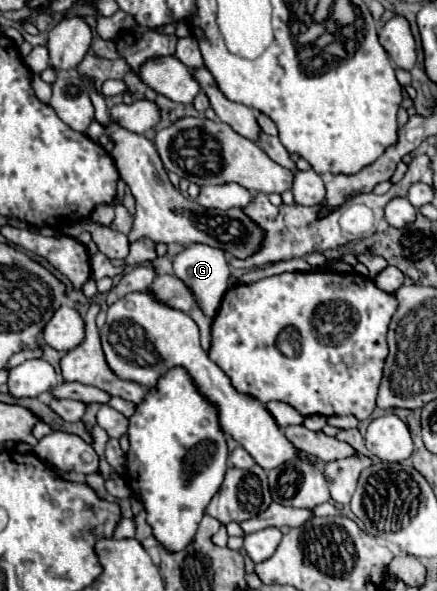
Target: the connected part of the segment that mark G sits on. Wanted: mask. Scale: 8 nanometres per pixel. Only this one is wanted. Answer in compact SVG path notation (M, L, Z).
M189 245L181 253L175 255L173 269L175 269L175 275L193 291L197 305L209 317L213 317L215 311L221 305L221 299L223 299L223 295L229 287L229 277L231 277L229 265L225 261L225 253L221 249L215 249L215 247L209 247L209 245Z

